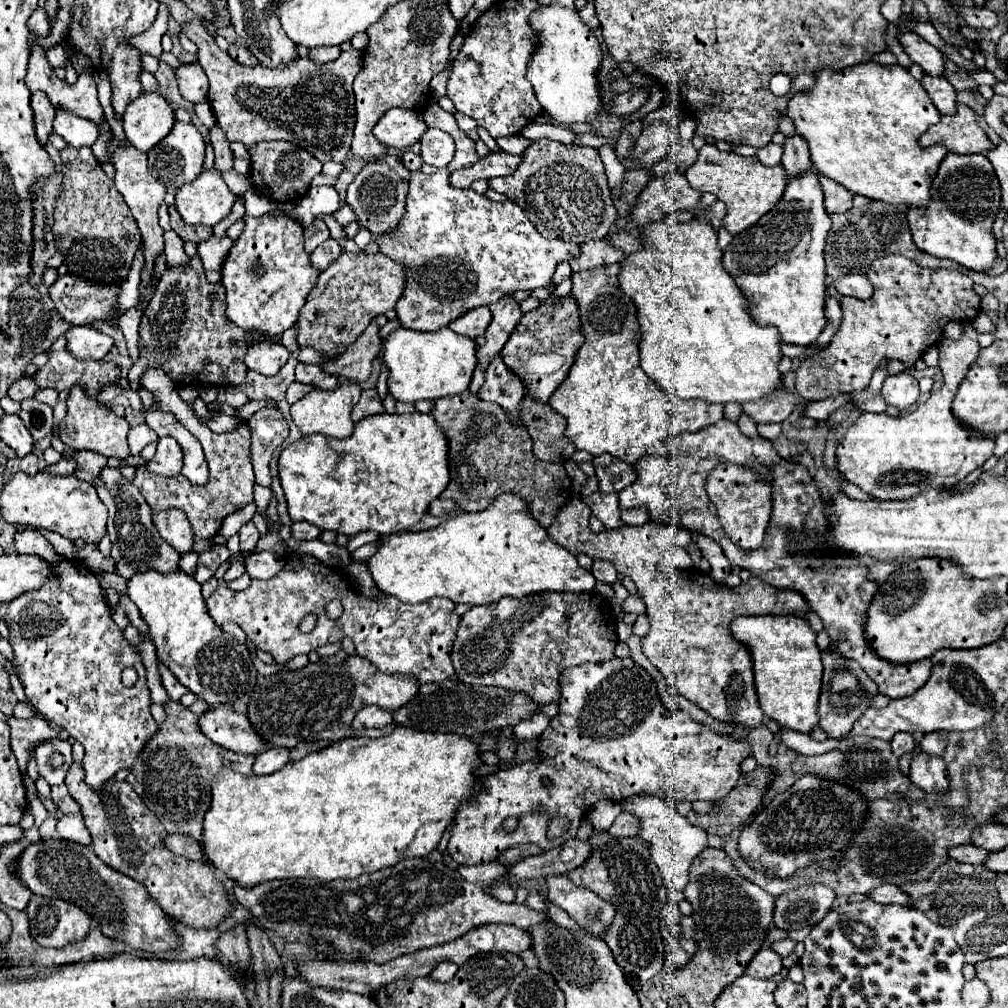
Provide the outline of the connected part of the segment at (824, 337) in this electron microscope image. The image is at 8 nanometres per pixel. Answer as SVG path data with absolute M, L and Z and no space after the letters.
M828 295L828 297L826 297L824 315L826 315L826 327L824 327L824 331L820 333L820 337L818 337L818 341L816 341L816 349L822 349L822 347L834 337L834 333L836 333L838 327L840 327L842 313L840 313L838 299L836 299L834 295Z

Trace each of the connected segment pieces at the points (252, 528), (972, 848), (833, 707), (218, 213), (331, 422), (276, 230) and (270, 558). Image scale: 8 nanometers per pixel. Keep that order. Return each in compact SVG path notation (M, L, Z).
M252 521L246 523L238 531L238 535L240 535L240 551L252 551L256 547L258 539L260 539L260 533L258 533L258 529L256 529L256 525Z
M958 845L958 847L948 849L948 857L956 859L960 863L972 863L972 865L986 861L986 855L988 855L988 851L984 851L976 845Z
M824 651L822 661L824 679L818 701L818 725L828 737L842 739L852 731L852 725L860 717L860 713L864 713L864 709L870 707L870 701L876 695L876 685L872 685L872 679L860 669L860 665L856 665L856 661L844 659L834 651Z
M216 169L200 173L176 191L176 209L188 225L214 227L230 213L234 201L236 195L226 187Z
M342 383L338 385L334 391L320 391L314 389L310 391L306 397L302 397L300 401L296 401L290 407L292 419L298 425L298 429L302 431L302 435L310 435L310 433L324 433L328 437L336 437L336 439L344 439L348 435L352 435L354 431L354 423L350 419L352 407L356 405L356 401L360 399L360 385L358 383Z
M288 215L244 217L244 231L222 263L228 321L244 331L256 329L268 337L280 337L296 323L320 275L320 269L310 263L310 253L304 249L302 231L304 227Z
M260 551L246 557L246 571L254 579L270 579L284 567L284 557L274 551Z

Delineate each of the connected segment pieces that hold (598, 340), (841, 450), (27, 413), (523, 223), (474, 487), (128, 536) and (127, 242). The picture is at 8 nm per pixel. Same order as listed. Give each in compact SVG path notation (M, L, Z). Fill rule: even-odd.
M604 265L580 273L572 273L572 297L576 299L580 313L580 331L584 335L584 343L576 353L574 365L568 371L568 377L558 385L558 389L550 397L550 405L556 413L562 413L566 419L566 437L580 451L588 451L590 455L610 453L630 465L634 465L644 455L668 455L666 437L682 431L700 431L724 417L724 405L690 399L684 401L662 387L658 387L642 369L638 359L638 343L640 343L640 327L636 321L636 305L624 293L620 293L616 285L618 265Z
M962 323L964 333L960 339L944 339L944 343L938 347L940 349L940 371L944 373L944 385L940 391L932 393L930 399L922 405L918 405L912 413L890 417L886 413L862 413L858 421L848 427L844 433L842 441L838 443L836 449L836 461L838 461L838 471L844 475L846 481L858 485L864 493L876 499L908 499L914 497L916 493L922 493L924 489L930 487L954 487L958 485L964 477L968 477L974 469L982 467L988 457L992 457L994 451L994 439L980 437L978 433L972 433L968 427L962 427L956 417L952 415L952 399L956 395L956 389L964 377L964 373L974 365L978 359L978 331L972 327L972 323Z
M30 397L20 403L18 415L28 425L28 431L36 441L52 433L52 407L50 405L40 403L34 397Z
M430 103L424 113L424 121L428 127L438 127L454 137L456 141L456 155L448 163L448 167L438 169L434 175L424 175L422 171L412 173L410 189L406 197L406 213L398 227L390 233L376 235L376 243L380 253L388 255L392 261L400 263L406 271L406 287L402 297L396 303L396 315L406 329L416 331L438 331L446 327L456 317L464 315L470 309L480 305L490 305L498 301L506 293L516 293L520 289L538 289L550 285L550 279L562 261L570 261L580 253L580 245L566 243L562 239L546 239L542 237L536 227L528 221L524 211L514 203L496 203L484 195L478 195L474 189L458 189L450 185L450 175L456 169L474 165L478 161L474 141L466 137L466 133L458 127L452 113L446 113L438 103Z
M464 391L460 395L442 397L434 401L434 409L430 411L436 423L442 427L442 433L448 439L448 469L450 469L450 483L442 491L440 497L456 501L458 507L464 511L482 511L486 509L498 495L502 493L514 493L522 497L532 513L532 517L538 521L540 527L548 527L562 505L566 505L572 499L572 481L564 469L562 463L546 463L540 461L532 453L532 439L528 437L528 431L524 427L514 427L506 413L496 403L480 401L474 393Z
M104 467L100 471L100 477L94 483L100 501L108 507L108 523L106 531L112 539L112 559L114 559L114 571L122 575L124 579L130 579L136 573L144 573L148 569L156 569L160 573L178 571L178 551L172 549L152 525L152 511L140 491L132 485L132 479L126 479L118 467Z
M66 145L62 157L62 189L54 201L54 241L56 249L64 253L64 265L70 275L88 281L126 281L130 265L140 247L136 221L118 189L112 185L96 161L90 147Z

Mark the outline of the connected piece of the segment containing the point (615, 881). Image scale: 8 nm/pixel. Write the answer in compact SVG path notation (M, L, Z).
M592 833L592 861L584 865L584 869L574 869L568 873L576 885L586 887L600 897L612 901L616 905L616 921L604 935L604 941L614 953L616 963L626 971L638 975L644 983L652 979L664 967L664 943L658 931L662 907L668 901L668 889L660 877L656 865L648 857L648 847L644 847L642 839L638 837L624 837L616 841L608 841L604 833Z

